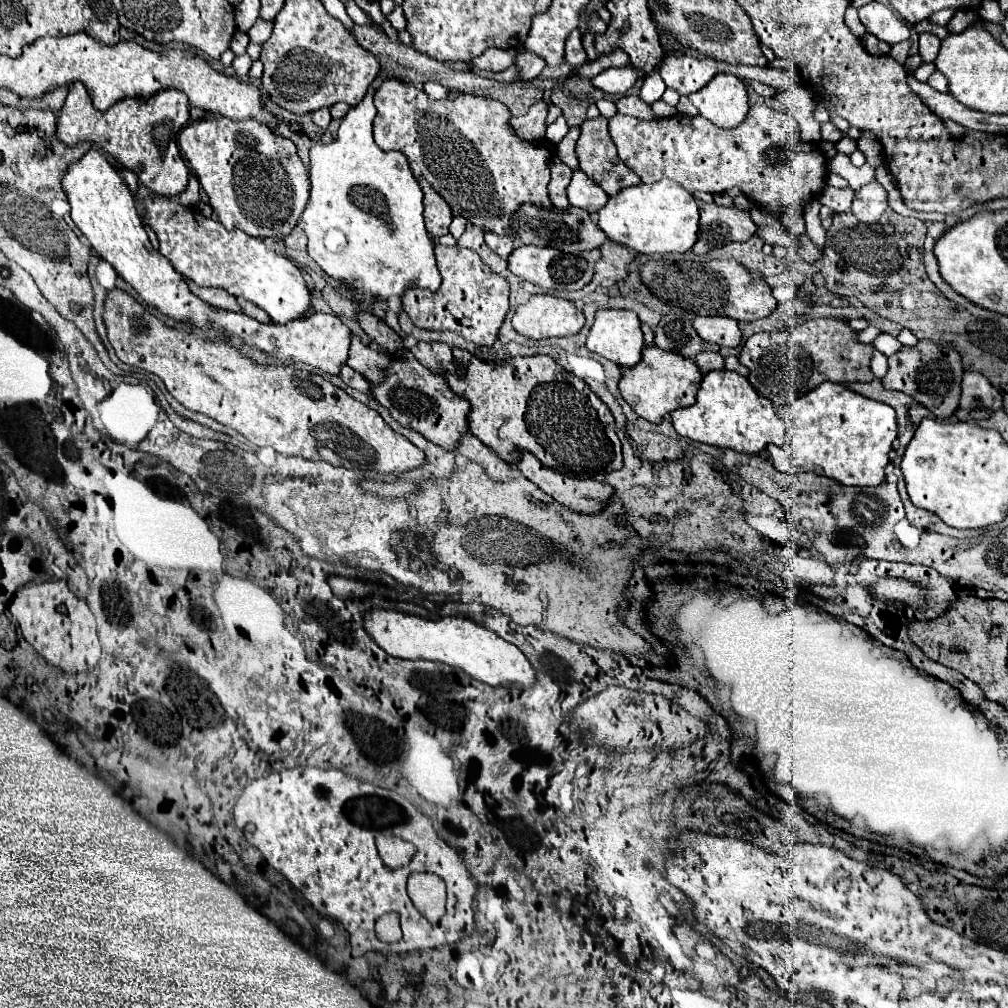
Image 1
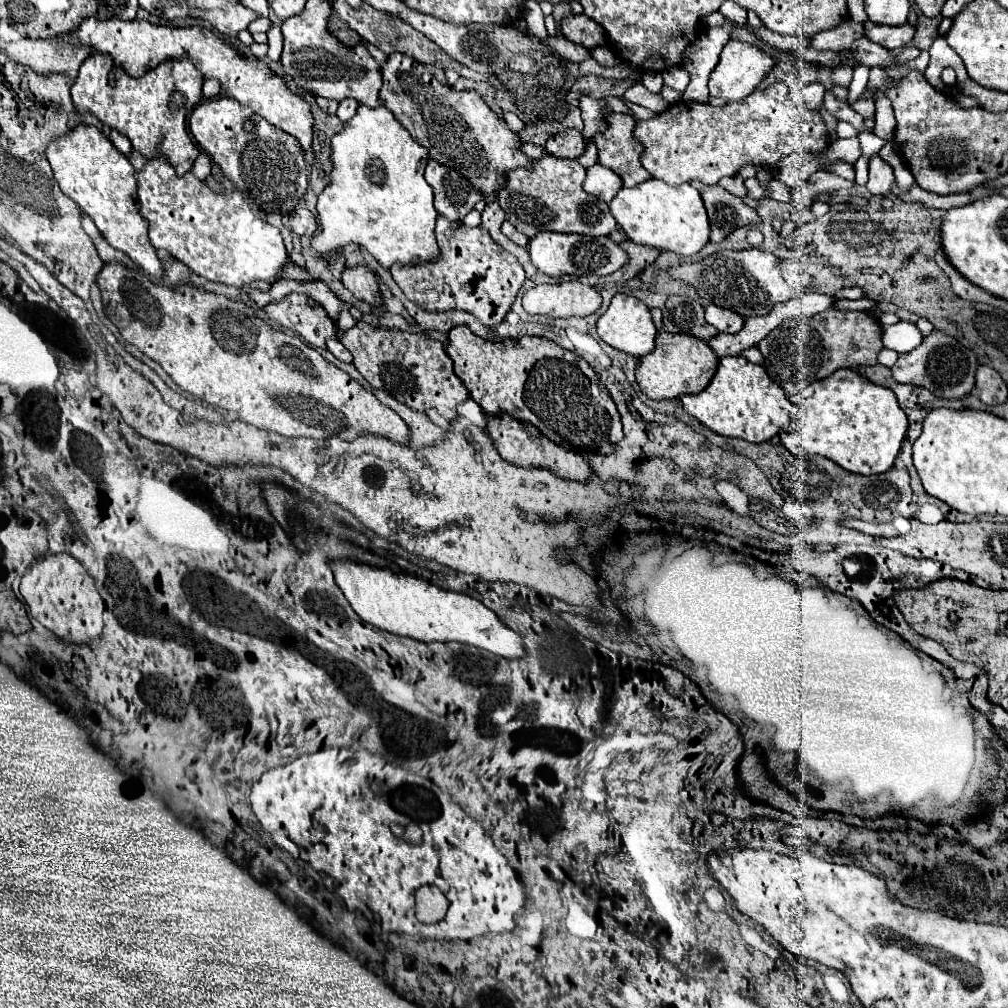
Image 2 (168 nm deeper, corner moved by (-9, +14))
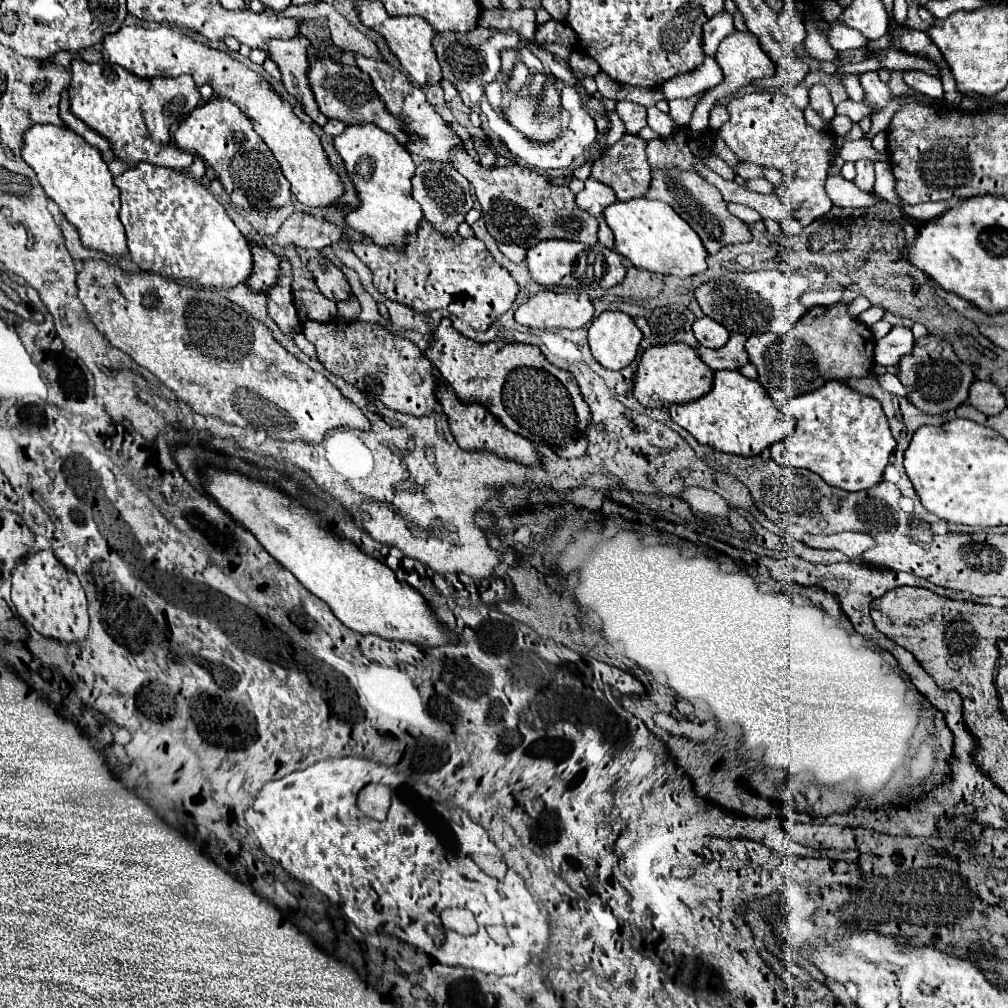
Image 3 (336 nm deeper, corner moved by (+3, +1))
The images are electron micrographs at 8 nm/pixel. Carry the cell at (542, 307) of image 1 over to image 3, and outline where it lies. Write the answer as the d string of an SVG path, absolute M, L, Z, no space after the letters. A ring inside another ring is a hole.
M541 290L515 310L515 322L527 328L581 328L593 318L587 294L557 294Z

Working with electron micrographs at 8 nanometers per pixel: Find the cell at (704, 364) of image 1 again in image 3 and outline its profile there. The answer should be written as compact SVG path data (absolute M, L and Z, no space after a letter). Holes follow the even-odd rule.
M731 334L729 342L723 348L711 350L705 346L699 346L699 356L701 360L711 368L711 370L739 370L749 362L747 350L745 350L745 336L743 334Z

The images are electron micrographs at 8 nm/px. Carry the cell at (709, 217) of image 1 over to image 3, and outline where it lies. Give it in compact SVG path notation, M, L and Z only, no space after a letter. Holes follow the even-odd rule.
M669 170L669 174L655 174L651 180L647 198L663 200L669 206L673 206L675 212L685 222L689 222L691 228L699 234L699 238L703 240L709 254L717 254L725 244L751 240L749 226L727 212L721 192L713 184L709 184L705 178L701 178L699 174L681 174L681 170Z

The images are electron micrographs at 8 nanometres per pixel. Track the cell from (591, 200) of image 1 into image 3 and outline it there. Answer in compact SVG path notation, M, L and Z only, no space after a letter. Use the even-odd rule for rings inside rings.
M587 178L585 188L575 196L575 202L581 210L587 210L589 214L599 218L609 204L617 202L617 198L615 198L613 188L597 182L595 178Z

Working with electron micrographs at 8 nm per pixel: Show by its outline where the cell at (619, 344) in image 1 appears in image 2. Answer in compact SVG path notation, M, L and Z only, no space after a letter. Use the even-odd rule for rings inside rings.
M617 293L609 305L609 309L605 311L605 315L599 317L597 321L597 333L599 337L623 351L623 353L629 353L633 357L643 357L647 355L653 347L655 347L655 335L657 335L657 329L651 321L651 313L647 309L647 305L643 301L639 301L637 297L631 297L631 295L623 295L623 293Z

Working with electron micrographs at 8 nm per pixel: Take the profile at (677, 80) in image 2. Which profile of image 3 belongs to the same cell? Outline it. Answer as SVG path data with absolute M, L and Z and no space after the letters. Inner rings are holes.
M707 58L693 72L667 80L661 86L661 92L667 102L675 100L675 98L691 98L693 94L699 94L699 92L705 92L705 90L717 86L721 80L723 80L721 68L717 66L717 62L713 58Z

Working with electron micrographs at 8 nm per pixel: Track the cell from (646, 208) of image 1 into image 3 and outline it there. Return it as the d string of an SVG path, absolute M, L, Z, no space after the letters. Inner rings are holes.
M637 198L629 202L615 202L605 212L605 222L615 236L615 250L625 256L633 266L655 272L687 278L707 268L707 250L701 246L697 232L671 208L667 202Z

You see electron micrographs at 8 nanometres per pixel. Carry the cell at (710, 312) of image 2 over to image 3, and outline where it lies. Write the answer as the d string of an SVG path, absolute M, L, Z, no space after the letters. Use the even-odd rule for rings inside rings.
M703 316L701 320L695 320L693 332L695 332L699 344L707 346L707 348L721 348L729 340L727 328L717 324L713 318L707 318L707 316Z

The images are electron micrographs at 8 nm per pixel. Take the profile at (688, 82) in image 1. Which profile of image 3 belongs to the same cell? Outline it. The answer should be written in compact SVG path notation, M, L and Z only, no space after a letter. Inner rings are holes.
M715 16L707 24L703 24L703 54L713 58L725 36L727 36L727 18L725 16Z

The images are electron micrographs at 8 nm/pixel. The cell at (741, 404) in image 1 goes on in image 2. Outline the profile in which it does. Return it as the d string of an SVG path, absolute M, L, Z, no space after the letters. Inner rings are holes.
M721 357L719 369L707 389L697 395L681 397L683 409L701 421L705 427L719 435L739 437L749 443L765 443L781 431L793 431L799 407L791 403L783 389L773 383L761 365L747 361L745 357Z

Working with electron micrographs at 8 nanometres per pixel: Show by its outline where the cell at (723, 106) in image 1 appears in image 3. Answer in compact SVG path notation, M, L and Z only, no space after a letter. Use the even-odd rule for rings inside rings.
M735 32L735 34L731 34L729 38L725 38L725 42L721 42L721 46L719 46L719 50L717 50L717 54L715 54L715 60L717 60L717 64L719 64L721 70L723 70L723 82L717 84L715 88L705 90L703 96L699 98L699 102L695 104L695 110L693 110L693 118L691 118L691 122L689 122L689 128L691 128L691 130L697 130L697 132L707 130L709 112L715 108L715 102L717 102L717 100L739 92L743 86L749 86L749 84L755 82L757 78L767 78L767 76L773 76L773 74L775 74L775 64L773 64L771 58L761 50L759 40L757 40L751 32Z

